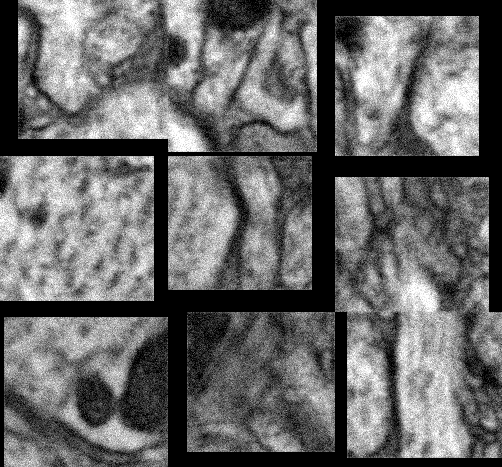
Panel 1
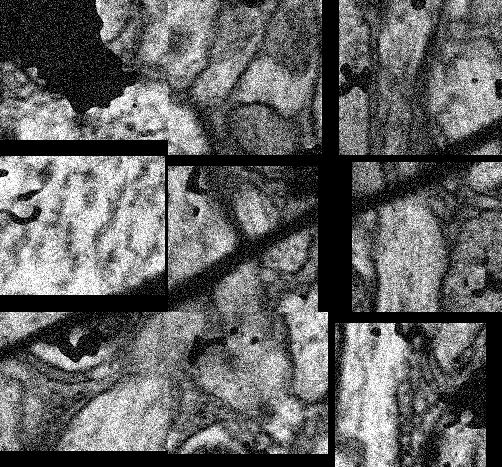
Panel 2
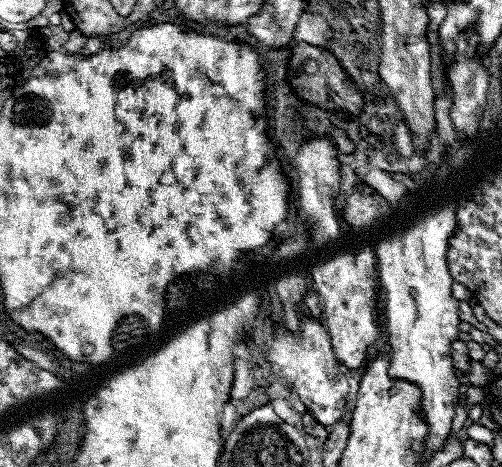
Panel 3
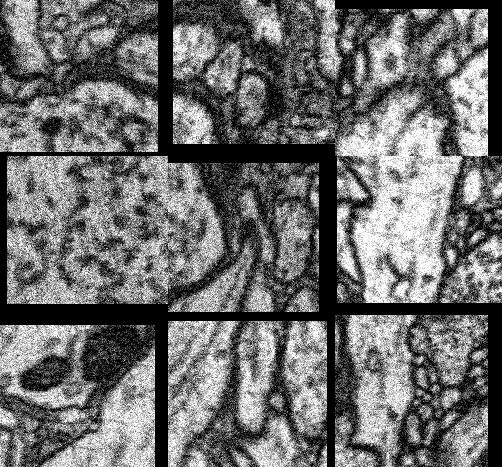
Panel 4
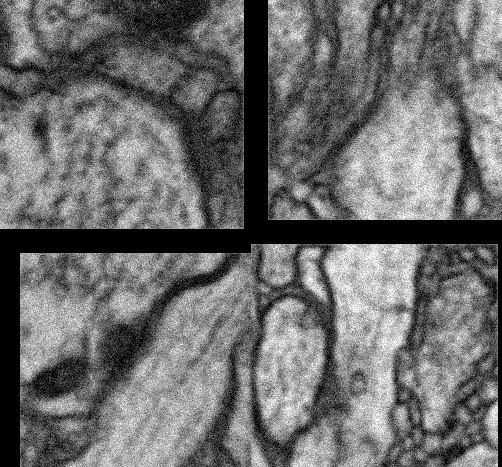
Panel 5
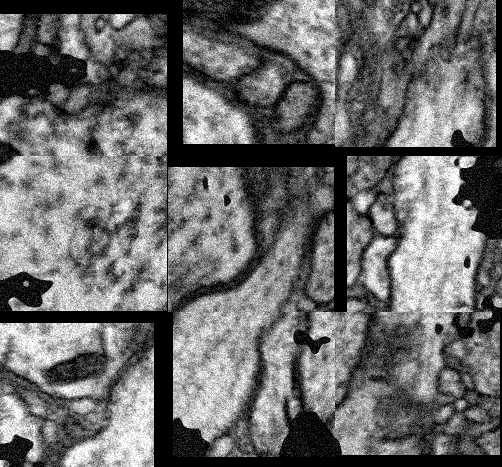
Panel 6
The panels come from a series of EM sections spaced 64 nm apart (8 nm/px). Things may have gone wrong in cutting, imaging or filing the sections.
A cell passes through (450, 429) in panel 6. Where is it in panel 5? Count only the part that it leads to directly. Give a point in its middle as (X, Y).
(406, 458)

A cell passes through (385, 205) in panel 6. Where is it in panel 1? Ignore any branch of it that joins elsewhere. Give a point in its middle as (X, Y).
(368, 282)

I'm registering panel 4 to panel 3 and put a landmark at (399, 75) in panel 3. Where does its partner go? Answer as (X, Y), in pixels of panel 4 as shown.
(334, 65)

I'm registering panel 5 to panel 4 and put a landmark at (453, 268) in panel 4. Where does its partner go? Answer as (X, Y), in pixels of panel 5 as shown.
(426, 296)

